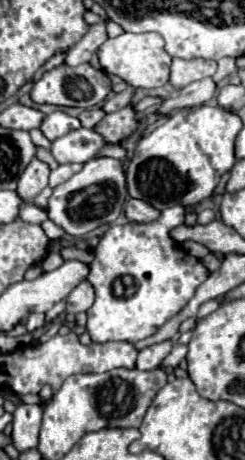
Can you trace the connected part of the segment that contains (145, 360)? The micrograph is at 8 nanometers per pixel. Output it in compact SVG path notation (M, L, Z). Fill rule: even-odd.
M166 340L166 342L160 342L160 344L152 344L144 350L140 350L138 354L138 360L136 360L136 368L138 370L156 370L160 368L162 360L170 354L172 350L172 340Z

